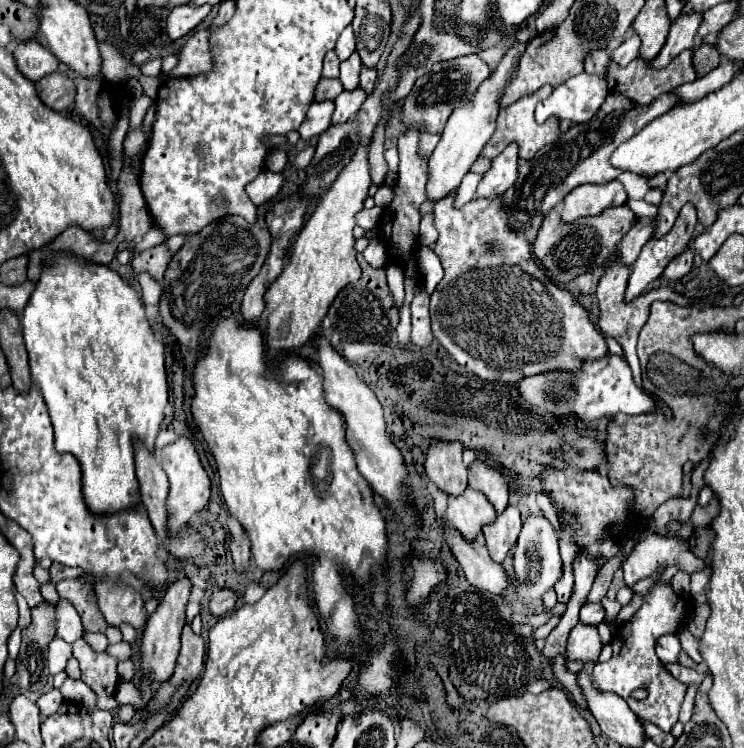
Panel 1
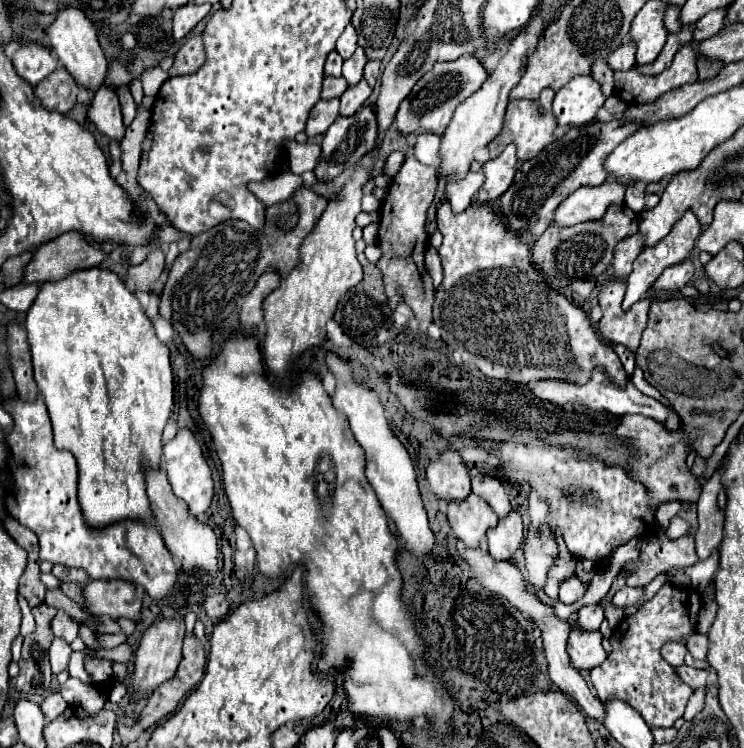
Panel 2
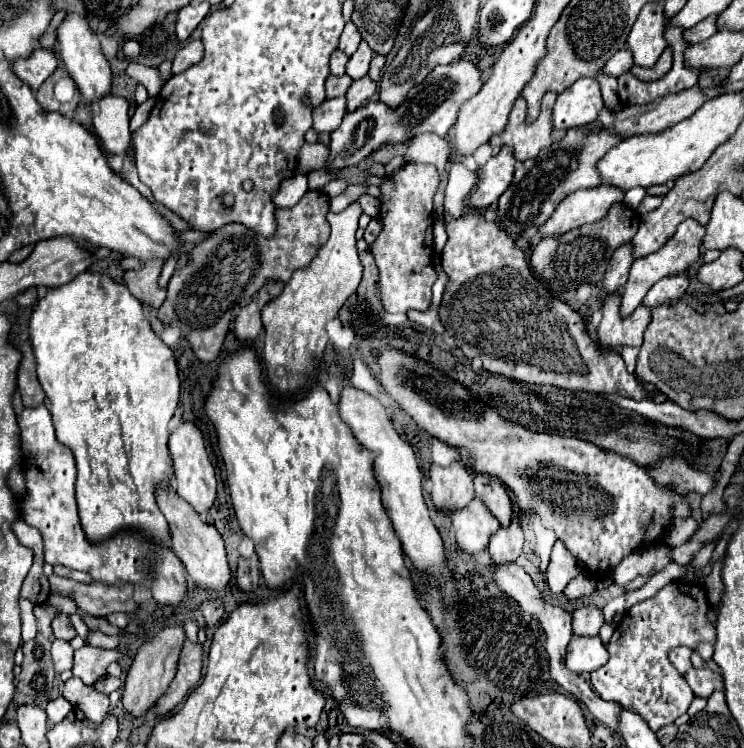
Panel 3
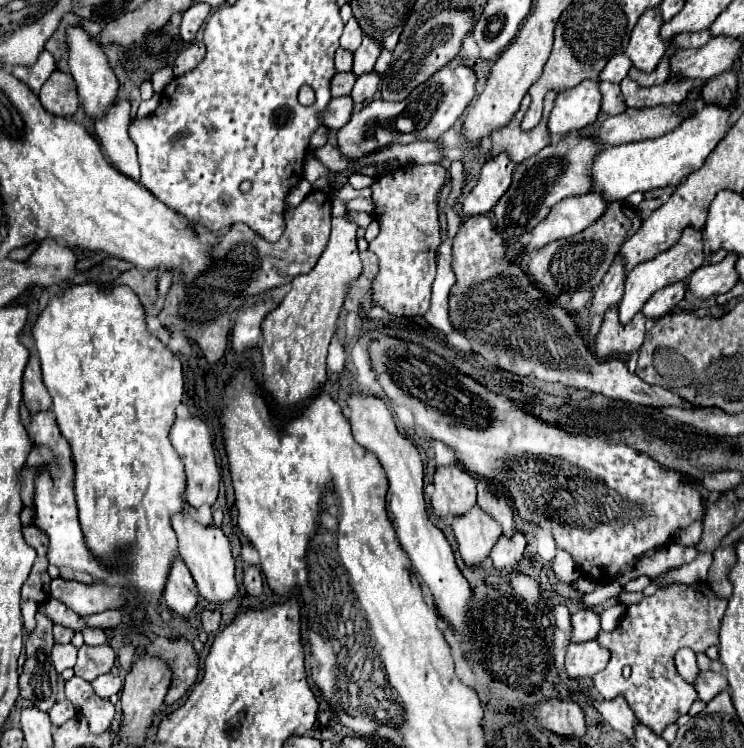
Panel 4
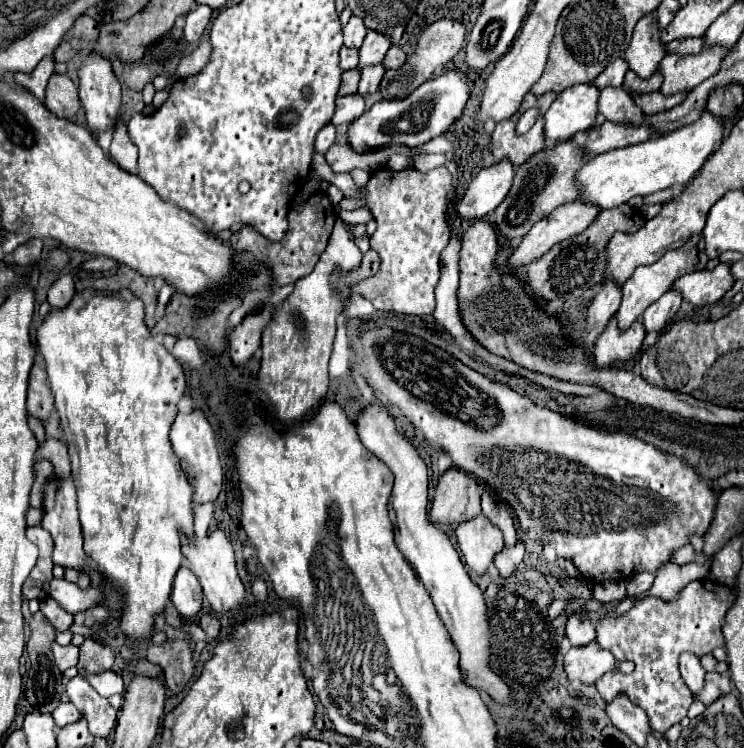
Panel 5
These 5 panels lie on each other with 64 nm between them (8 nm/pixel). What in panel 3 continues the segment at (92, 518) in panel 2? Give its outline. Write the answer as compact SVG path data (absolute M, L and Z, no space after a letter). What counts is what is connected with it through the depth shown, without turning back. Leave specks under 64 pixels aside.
M84 272L78 274L74 280L70 280L70 284L62 284L56 288L50 288L46 292L44 298L38 300L38 304L34 306L32 314L30 314L30 344L36 356L36 374L38 374L38 382L48 398L50 404L50 414L52 414L52 422L54 422L54 430L56 430L56 438L60 438L60 444L68 446L76 458L76 466L78 466L78 480L76 480L76 500L78 500L78 510L80 510L80 522L82 528L86 532L86 536L94 542L106 540L112 534L116 534L118 530L126 530L126 528L138 528L148 532L154 540L170 540L168 534L168 524L166 518L162 516L162 512L156 506L156 498L154 498L154 488L156 486L170 486L172 484L172 460L170 460L170 452L168 452L168 422L174 416L174 410L178 406L178 394L180 394L180 378L178 378L178 366L176 366L176 356L174 352L154 334L154 330L150 328L148 318L144 316L142 304L140 300L136 300L130 290L124 284L114 282L108 274L102 272Z

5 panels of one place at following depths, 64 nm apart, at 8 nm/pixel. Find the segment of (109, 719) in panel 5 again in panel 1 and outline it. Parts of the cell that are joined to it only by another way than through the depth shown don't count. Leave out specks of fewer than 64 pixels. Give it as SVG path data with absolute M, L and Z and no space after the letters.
M66 678L66 682L62 684L60 692L62 692L64 700L78 702L78 704L84 704L88 708L96 708L96 696L92 694L92 690L86 684L82 684L82 680Z

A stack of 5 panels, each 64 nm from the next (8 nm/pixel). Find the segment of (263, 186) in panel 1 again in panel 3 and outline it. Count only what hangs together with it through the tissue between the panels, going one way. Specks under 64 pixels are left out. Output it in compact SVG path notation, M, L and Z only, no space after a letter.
M294 174L294 176L280 182L278 192L272 194L272 202L274 202L276 208L294 206L296 200L300 200L300 196L304 196L306 190L308 190L306 176L304 174Z

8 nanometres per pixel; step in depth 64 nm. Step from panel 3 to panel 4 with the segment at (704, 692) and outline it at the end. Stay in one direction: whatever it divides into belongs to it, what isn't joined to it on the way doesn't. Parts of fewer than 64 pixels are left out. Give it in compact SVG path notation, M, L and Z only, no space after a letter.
M706 670L706 672L700 672L700 676L696 676L694 690L702 702L712 700L724 688L728 688L728 682L726 682L726 676L722 672Z

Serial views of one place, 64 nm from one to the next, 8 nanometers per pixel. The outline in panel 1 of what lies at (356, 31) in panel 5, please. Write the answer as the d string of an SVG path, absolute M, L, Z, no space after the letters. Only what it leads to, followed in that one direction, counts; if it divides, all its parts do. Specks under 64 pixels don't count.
M346 26L346 28L344 28L344 32L340 34L340 38L338 38L338 42L336 42L334 52L336 52L336 56L338 56L340 60L350 58L350 54L354 52L354 32L352 32L352 28L350 28L350 26Z

